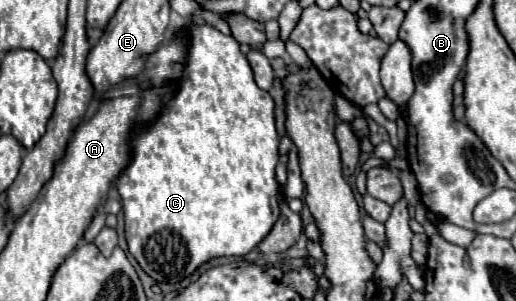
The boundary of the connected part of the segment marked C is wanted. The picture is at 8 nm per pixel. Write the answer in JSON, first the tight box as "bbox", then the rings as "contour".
{"bbox":[117,22,279,282],"contour":[[[191,22],[185,30],[187,30],[187,38],[189,38],[185,72],[177,80],[175,94],[167,100],[163,112],[153,122],[143,122],[143,124],[133,126],[131,136],[129,136],[129,148],[131,148],[129,164],[127,164],[127,168],[123,168],[119,182],[117,182],[121,202],[123,202],[123,212],[125,212],[125,238],[129,244],[129,252],[135,256],[139,266],[155,282],[183,280],[183,276],[193,274],[197,266],[201,266],[203,262],[207,262],[211,258],[219,258],[219,256],[243,258],[245,254],[249,254],[253,248],[257,248],[261,244],[261,240],[269,234],[275,220],[279,218],[279,204],[277,204],[277,188],[279,186],[275,180],[275,166],[279,162],[279,154],[277,154],[279,152],[279,138],[277,138],[277,130],[275,130],[273,100],[265,90],[259,90],[259,86],[255,84],[251,66],[249,66],[247,58],[241,54],[235,38],[221,34],[211,24],[199,24],[199,22]]]}

